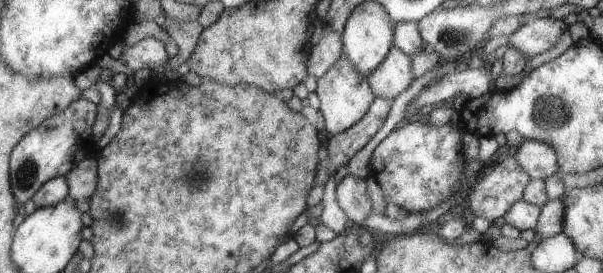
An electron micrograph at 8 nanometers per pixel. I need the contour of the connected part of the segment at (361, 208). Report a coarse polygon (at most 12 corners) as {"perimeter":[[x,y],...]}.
{"perimeter":[[347,174],[336,198],[348,219],[359,225],[372,214],[367,178]]}

